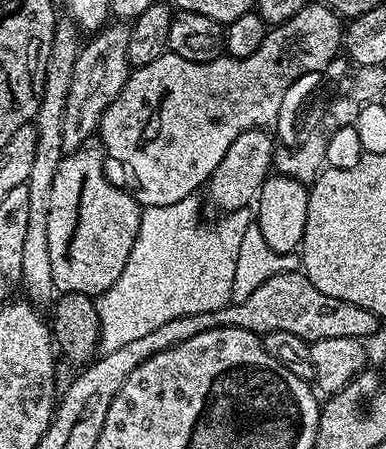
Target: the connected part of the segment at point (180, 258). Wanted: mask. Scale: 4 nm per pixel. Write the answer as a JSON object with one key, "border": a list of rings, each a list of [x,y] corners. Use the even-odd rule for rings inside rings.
{"border":[[[200,196],[179,199],[167,207],[142,208],[139,219],[139,235],[131,255],[127,255],[127,267],[123,275],[111,283],[108,291],[96,298],[99,317],[100,352],[119,351],[126,343],[139,339],[155,331],[171,319],[183,315],[199,315],[203,311],[217,311],[233,301],[233,284],[235,283],[235,263],[239,259],[239,243],[243,243],[243,231],[254,224],[255,213],[246,207],[225,213],[214,225],[201,225]]]}

